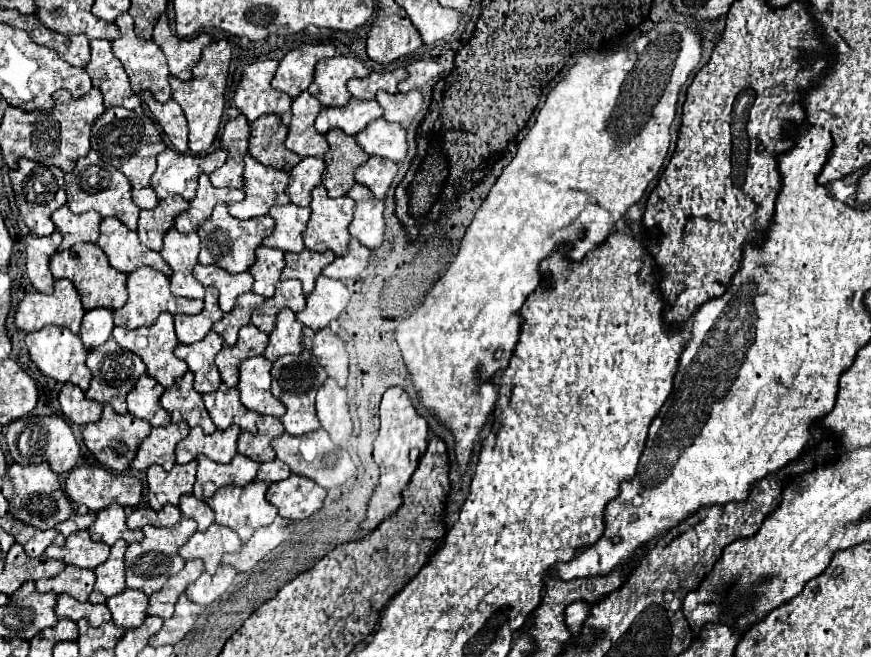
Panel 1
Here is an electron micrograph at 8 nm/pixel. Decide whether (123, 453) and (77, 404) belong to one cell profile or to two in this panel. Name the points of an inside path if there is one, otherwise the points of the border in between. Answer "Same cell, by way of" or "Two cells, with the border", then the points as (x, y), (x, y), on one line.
Two cells, with the border (83, 427), (88, 425), (88, 423), (95, 423), (99, 421), (99, 418), (101, 417), (103, 411), (103, 404)

